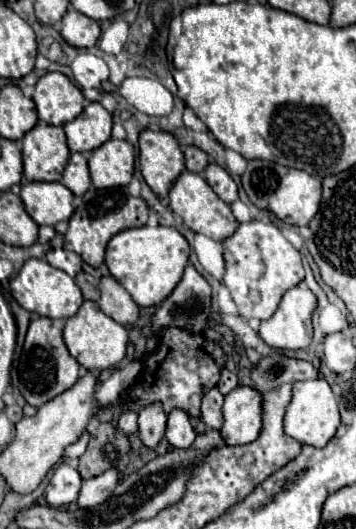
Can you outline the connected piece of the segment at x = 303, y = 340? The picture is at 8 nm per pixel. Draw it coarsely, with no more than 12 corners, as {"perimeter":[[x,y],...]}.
{"perimeter":[[301,282],[261,322],[275,350],[311,344],[313,292]]}

